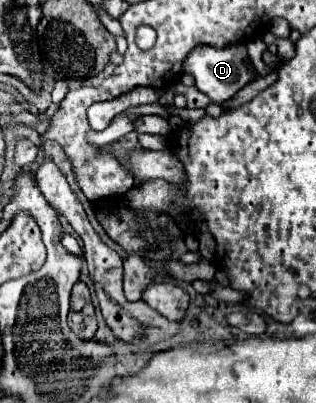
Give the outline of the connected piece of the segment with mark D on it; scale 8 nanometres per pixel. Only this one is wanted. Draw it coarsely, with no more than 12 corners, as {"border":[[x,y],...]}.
{"border":[[243,44],[197,46],[183,72],[225,102],[251,80]]}

